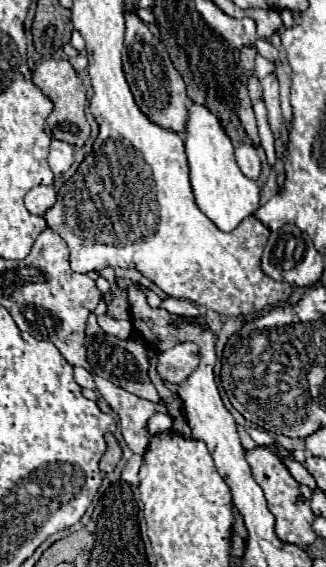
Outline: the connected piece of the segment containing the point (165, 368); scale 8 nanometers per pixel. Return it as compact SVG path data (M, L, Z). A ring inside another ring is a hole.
M182 342L158 356L158 374L166 382L182 384L200 364L200 348L194 342Z

